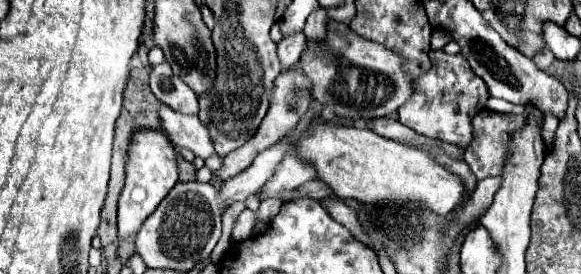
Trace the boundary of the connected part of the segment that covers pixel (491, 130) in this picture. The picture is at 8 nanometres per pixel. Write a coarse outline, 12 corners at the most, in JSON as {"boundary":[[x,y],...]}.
{"boundary":[[484,109],[464,161],[478,179],[500,175],[524,115]]}

